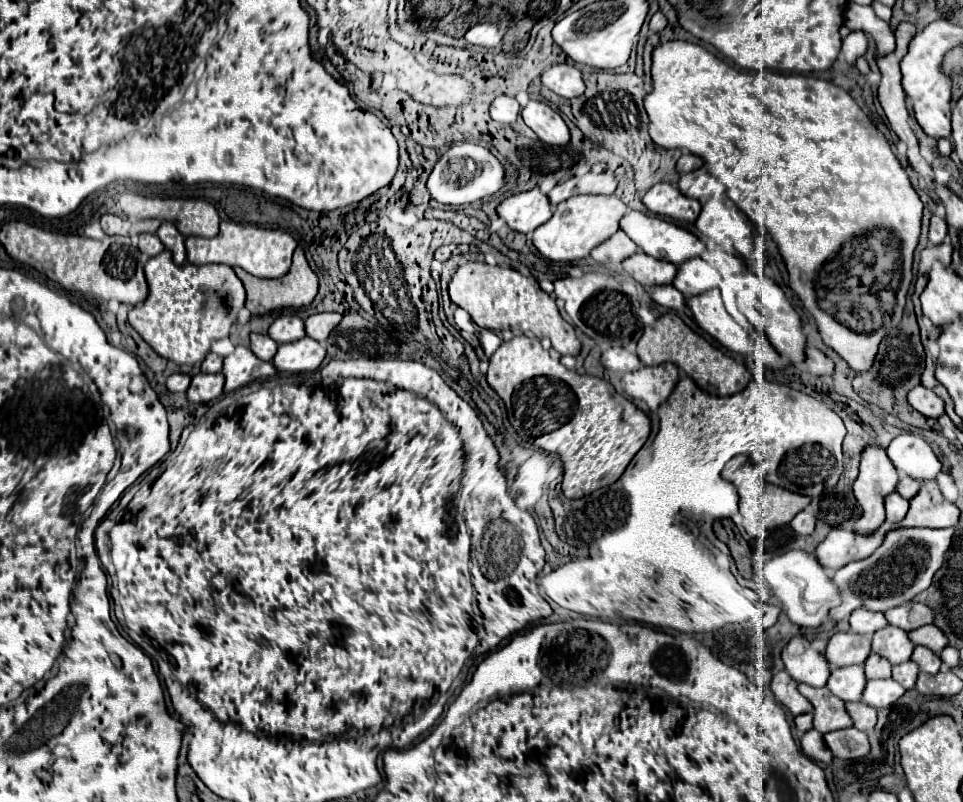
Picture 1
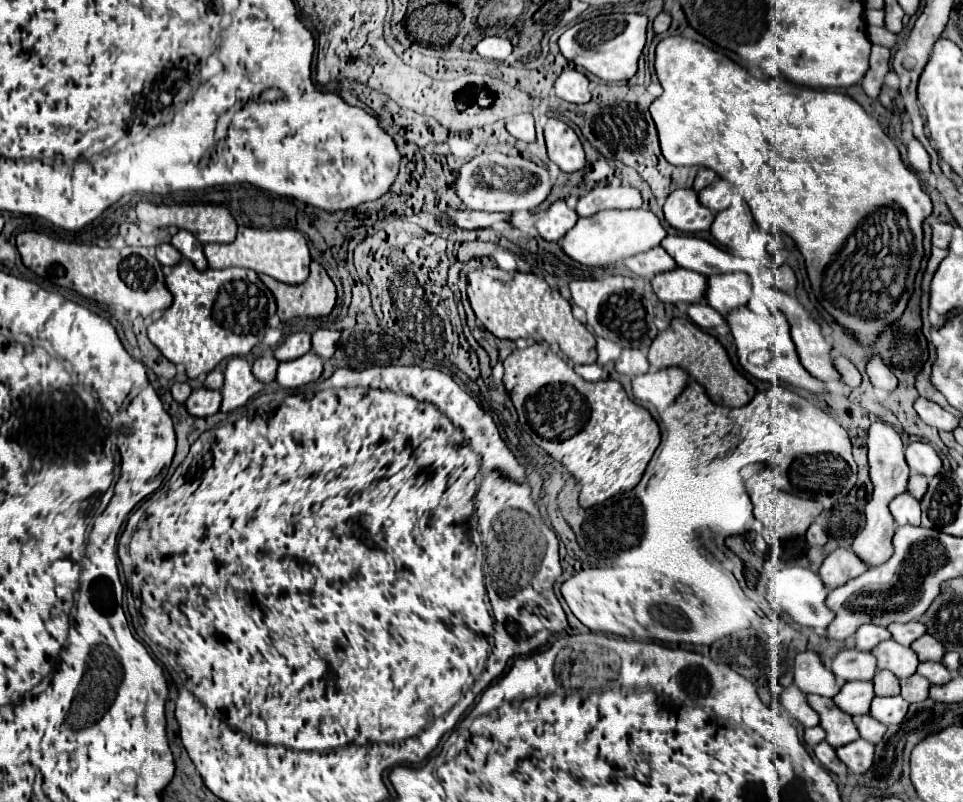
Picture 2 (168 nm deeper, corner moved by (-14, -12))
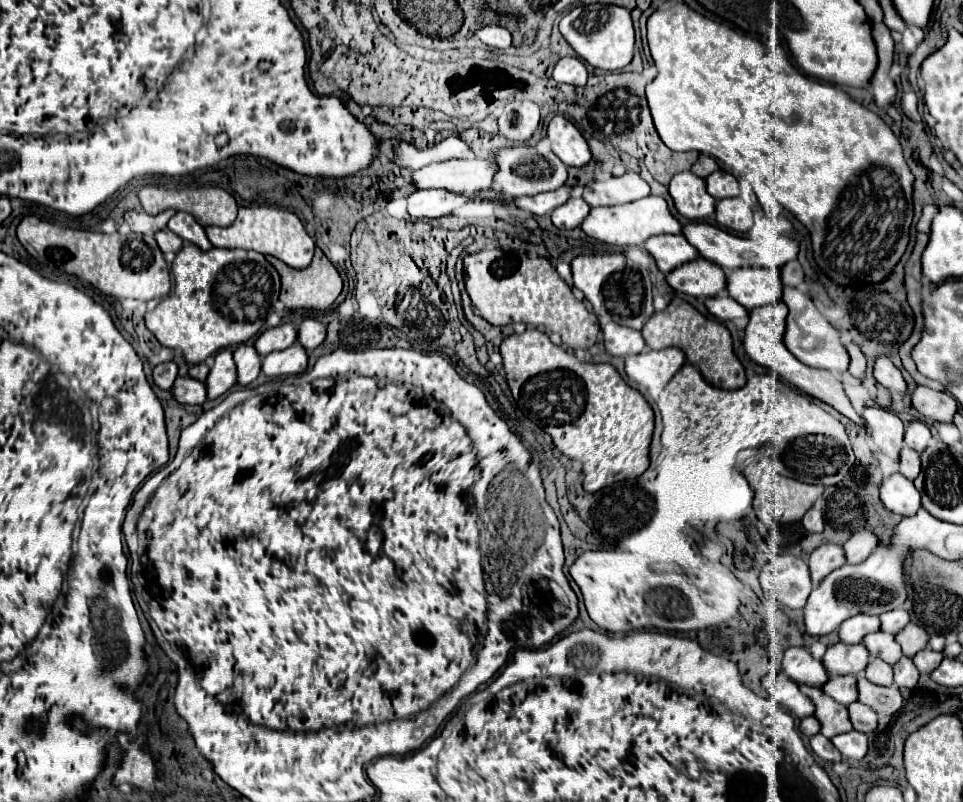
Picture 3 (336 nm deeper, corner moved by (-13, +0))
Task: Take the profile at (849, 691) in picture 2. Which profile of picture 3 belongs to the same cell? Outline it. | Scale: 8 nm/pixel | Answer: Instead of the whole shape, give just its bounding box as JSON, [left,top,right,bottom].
[823,676,859,704]

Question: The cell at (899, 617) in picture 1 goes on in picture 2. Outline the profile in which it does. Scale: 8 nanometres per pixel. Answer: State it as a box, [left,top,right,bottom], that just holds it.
[888,622,926,646]

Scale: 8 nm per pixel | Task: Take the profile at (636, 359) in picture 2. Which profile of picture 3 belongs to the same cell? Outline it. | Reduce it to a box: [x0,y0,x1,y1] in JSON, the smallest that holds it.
[603,322,645,356]

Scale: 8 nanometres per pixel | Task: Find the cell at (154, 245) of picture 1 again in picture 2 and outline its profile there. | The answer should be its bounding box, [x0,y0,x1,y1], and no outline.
[156,244,182,266]

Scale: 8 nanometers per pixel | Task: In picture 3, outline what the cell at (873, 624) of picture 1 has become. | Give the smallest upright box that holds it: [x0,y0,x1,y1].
[839,614,881,644]

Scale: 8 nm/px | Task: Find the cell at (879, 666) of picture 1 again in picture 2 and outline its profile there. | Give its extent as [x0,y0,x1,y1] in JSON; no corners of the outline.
[872,670,900,696]

